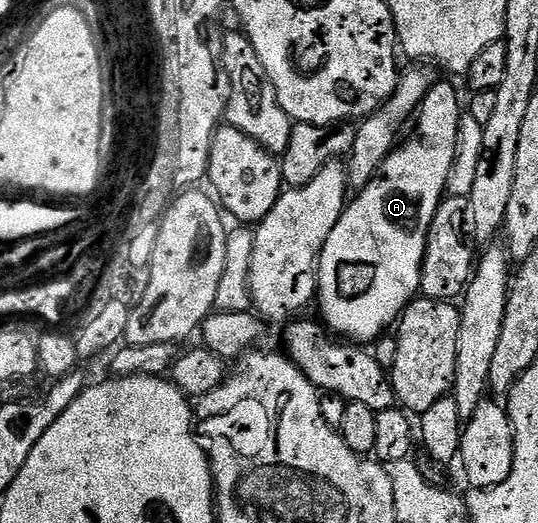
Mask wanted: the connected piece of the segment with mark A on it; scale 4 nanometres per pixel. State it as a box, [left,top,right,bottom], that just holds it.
[316,82,464,345]

